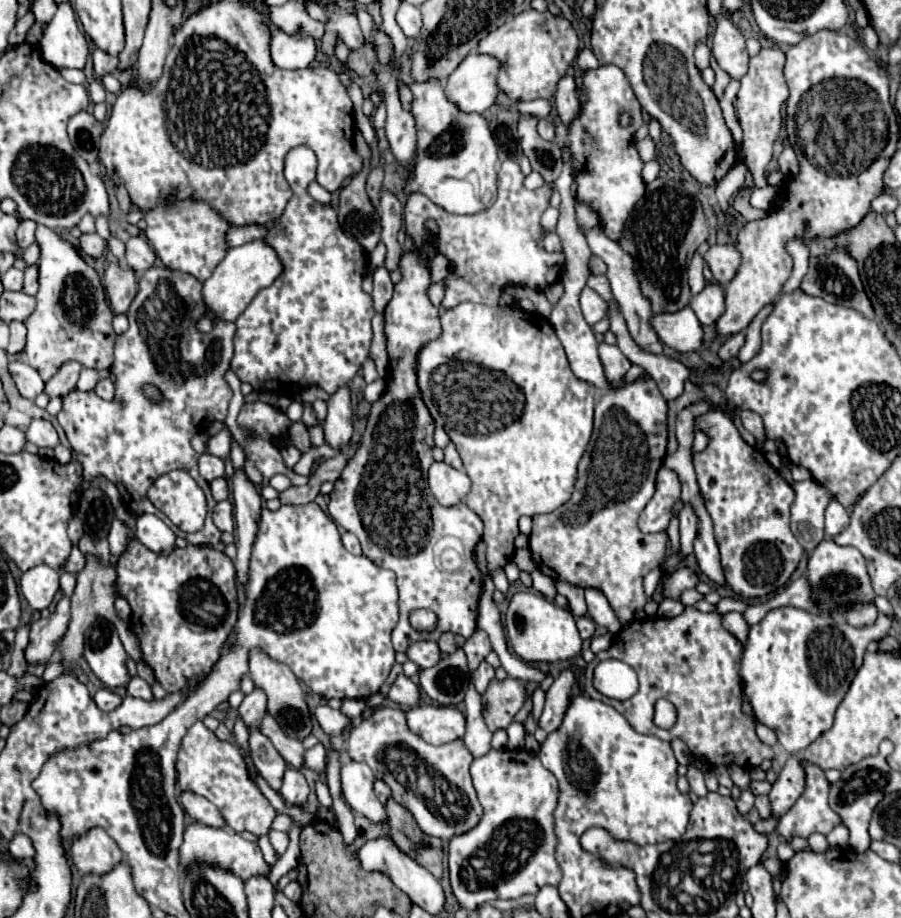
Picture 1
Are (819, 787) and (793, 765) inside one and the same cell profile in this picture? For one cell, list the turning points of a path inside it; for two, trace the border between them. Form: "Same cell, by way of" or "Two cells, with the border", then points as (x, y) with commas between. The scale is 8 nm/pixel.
Two cells, with the border (779, 818), (793, 807), (793, 804), (797, 802), (805, 791), (806, 774), (802, 761)

